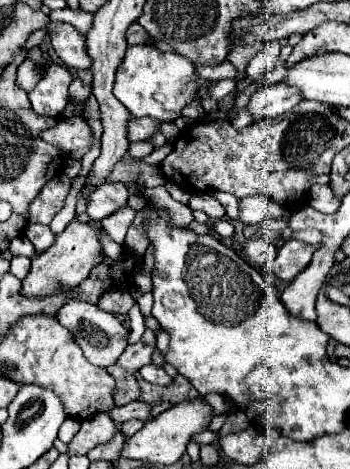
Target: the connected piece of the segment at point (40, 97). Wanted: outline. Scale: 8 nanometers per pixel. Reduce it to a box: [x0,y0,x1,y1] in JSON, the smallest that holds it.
[29,62,73,118]

